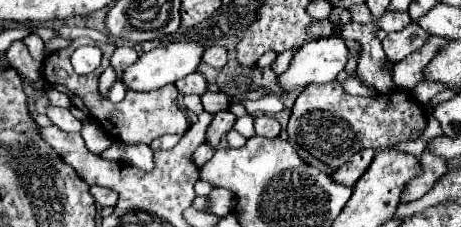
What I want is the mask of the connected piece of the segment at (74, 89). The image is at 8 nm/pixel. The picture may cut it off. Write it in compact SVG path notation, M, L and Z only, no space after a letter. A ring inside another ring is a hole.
M77 39L73 41L73 45L53 51L47 59L45 59L45 79L51 87L55 87L57 91L69 95L71 103L75 107L79 107L81 111L87 113L89 119L99 121L107 131L113 131L113 139L121 139L121 141L129 141L129 143L151 143L155 137L165 135L165 133L185 133L189 127L189 121L185 117L185 111L177 105L177 89L175 85L165 85L165 89L153 91L153 93L127 93L125 101L115 105L109 99L105 99L99 89L97 89L97 75L77 75L73 73L73 65L71 65L71 53L81 47L81 45L97 45L103 51L103 63L101 67L107 69L109 67L109 57L115 49L113 43L97 43L93 39Z

